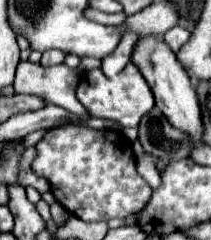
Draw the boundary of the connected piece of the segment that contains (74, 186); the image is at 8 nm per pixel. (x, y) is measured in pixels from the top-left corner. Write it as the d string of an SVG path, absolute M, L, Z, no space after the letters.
M58 126L50 130L38 144L38 156L32 164L34 172L40 176L46 176L52 194L56 200L74 216L82 218L84 222L100 222L100 220L110 220L110 218L124 218L132 212L140 212L150 196L152 188L146 184L146 180L136 172L136 156L132 152L130 140L116 132L116 130L92 130L88 126Z

